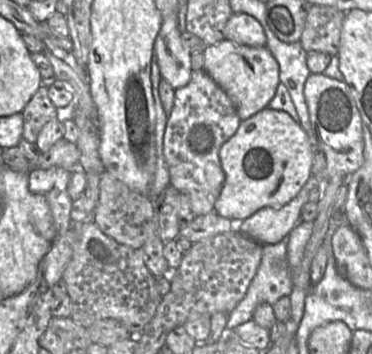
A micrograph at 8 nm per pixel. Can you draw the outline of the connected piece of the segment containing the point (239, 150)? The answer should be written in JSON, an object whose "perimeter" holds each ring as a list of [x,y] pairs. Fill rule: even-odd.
{"perimeter":[[[264,108],[240,122],[236,133],[219,150],[225,182],[214,204],[214,211],[231,220],[249,218],[263,207],[281,208],[289,203],[311,176],[313,153],[308,134],[285,111]]]}

